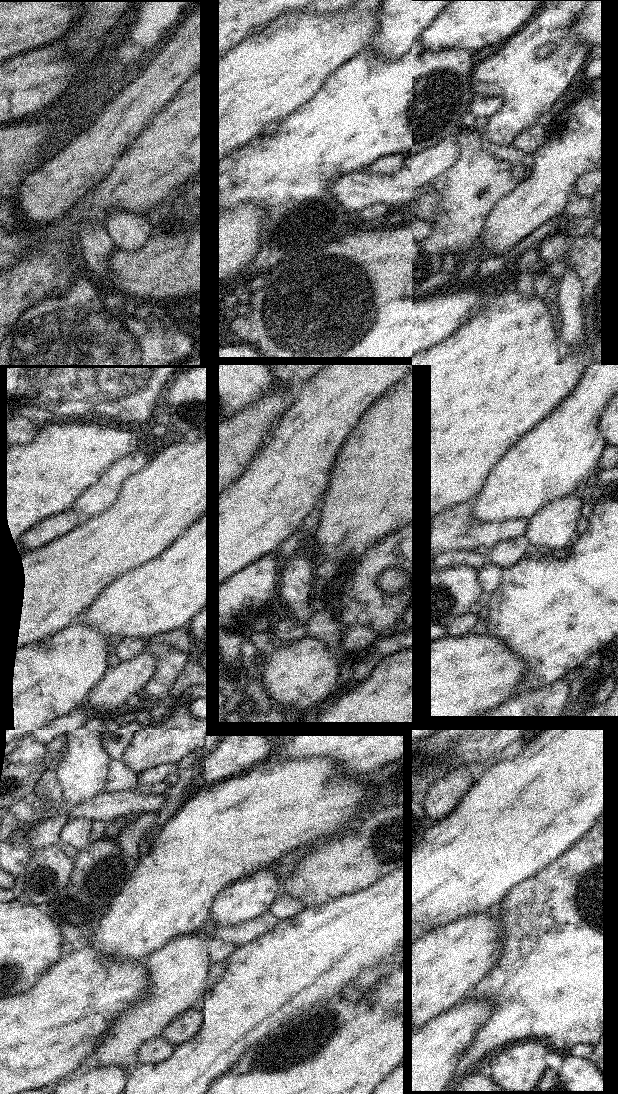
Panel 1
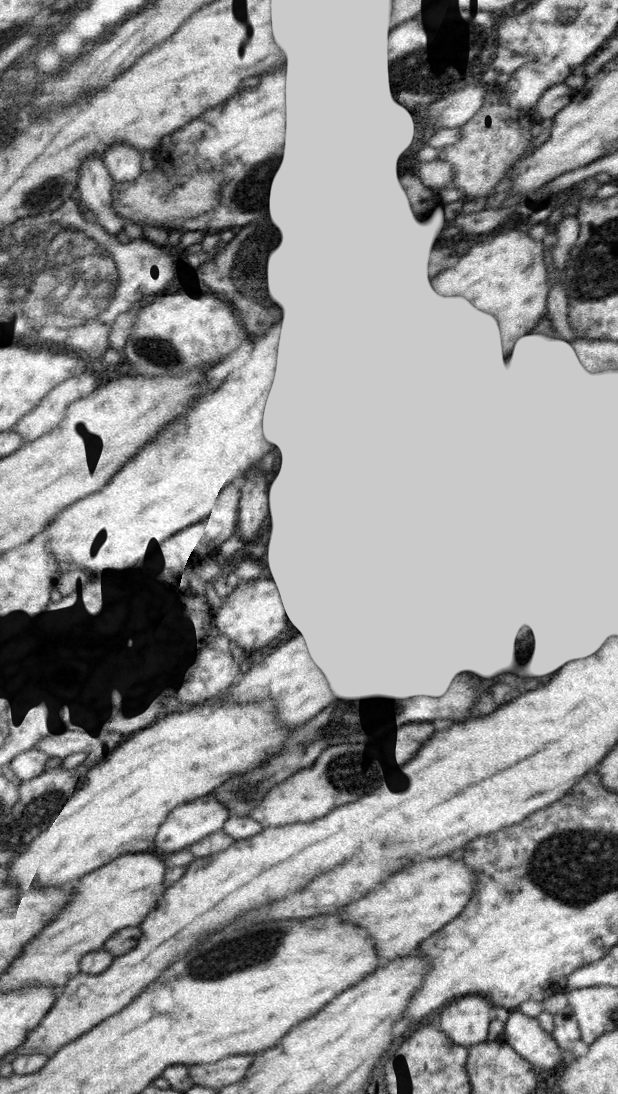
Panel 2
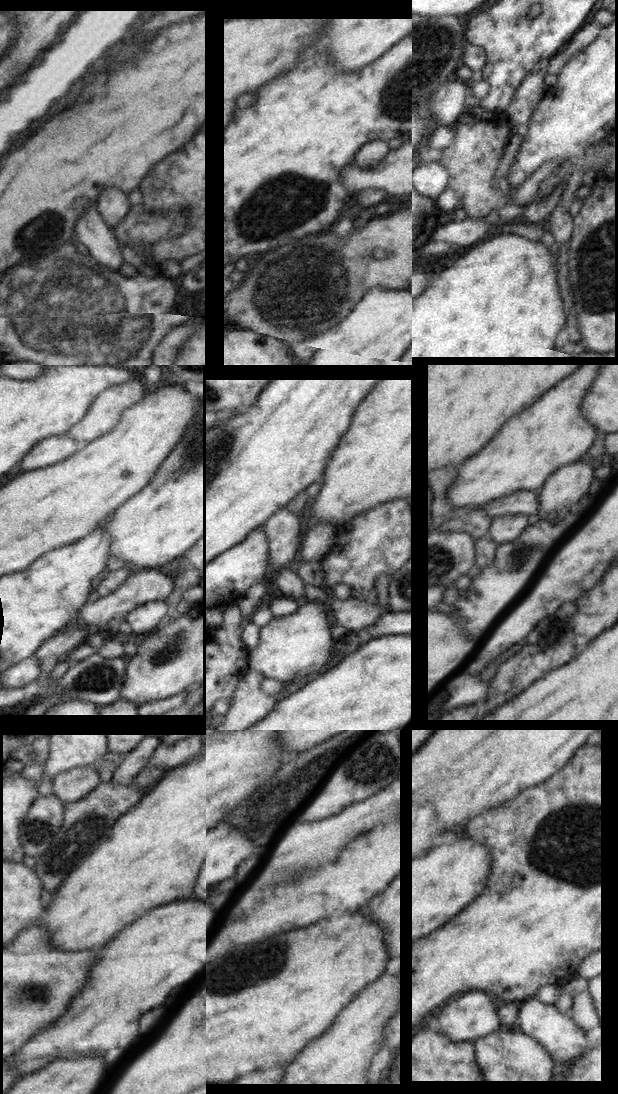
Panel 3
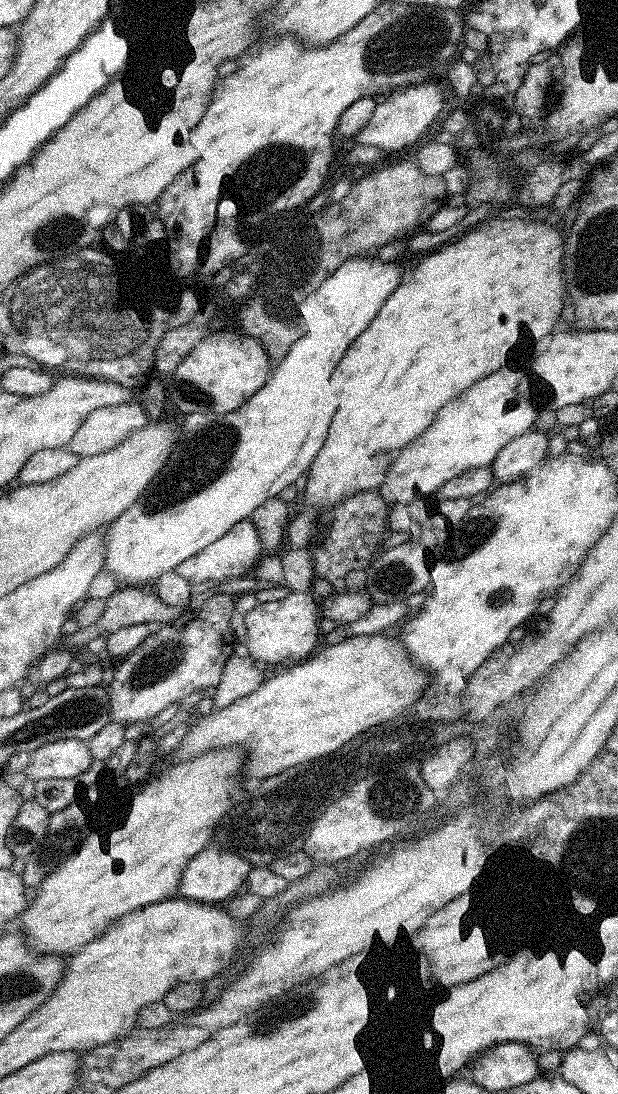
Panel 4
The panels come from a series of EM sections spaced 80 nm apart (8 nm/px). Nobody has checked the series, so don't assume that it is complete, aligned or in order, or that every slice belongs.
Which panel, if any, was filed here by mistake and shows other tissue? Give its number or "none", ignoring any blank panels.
none

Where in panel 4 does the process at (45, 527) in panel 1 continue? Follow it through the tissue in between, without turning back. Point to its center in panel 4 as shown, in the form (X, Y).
(44, 465)

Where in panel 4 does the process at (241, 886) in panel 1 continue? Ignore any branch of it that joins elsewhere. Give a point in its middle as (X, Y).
(217, 873)

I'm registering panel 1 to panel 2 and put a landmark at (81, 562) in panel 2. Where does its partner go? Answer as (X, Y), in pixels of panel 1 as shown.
(141, 626)

